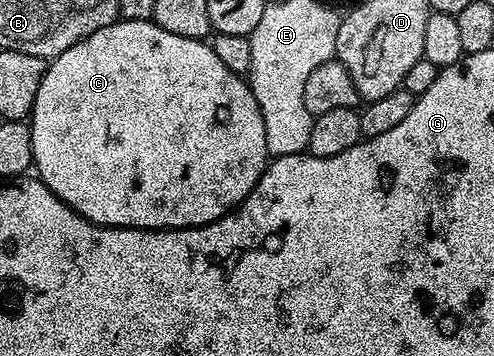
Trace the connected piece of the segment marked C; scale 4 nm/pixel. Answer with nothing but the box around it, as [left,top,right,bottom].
[28,21,268,230]

